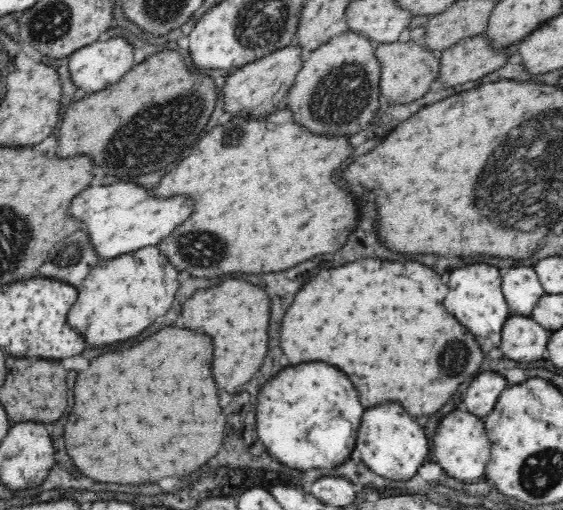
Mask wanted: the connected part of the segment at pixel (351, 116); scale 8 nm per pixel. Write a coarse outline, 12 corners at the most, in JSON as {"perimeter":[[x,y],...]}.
{"perimeter":[[363,33],[307,53],[285,99],[318,135],[376,113],[381,63]]}

